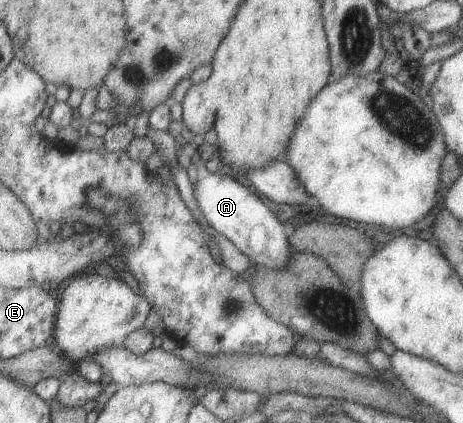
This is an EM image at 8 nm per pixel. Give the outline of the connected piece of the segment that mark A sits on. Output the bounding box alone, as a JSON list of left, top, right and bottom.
[192,171,293,269]

